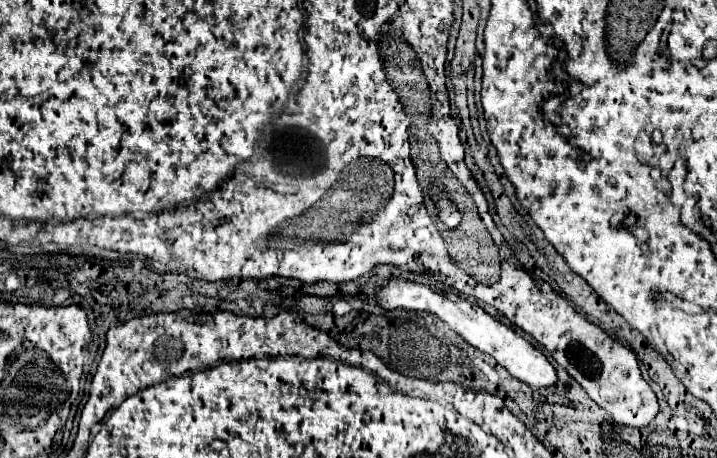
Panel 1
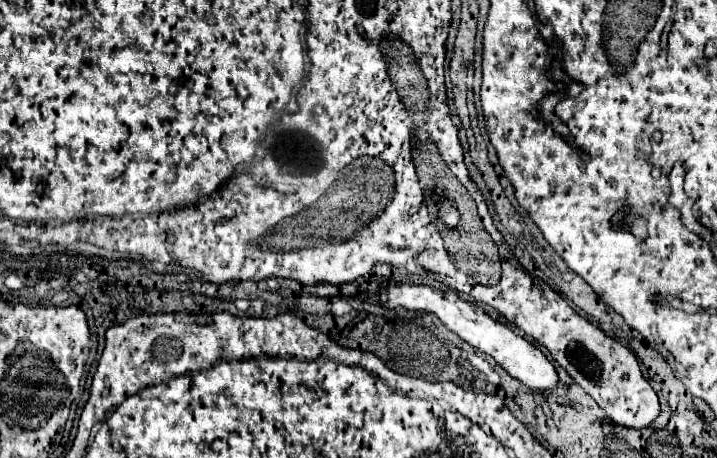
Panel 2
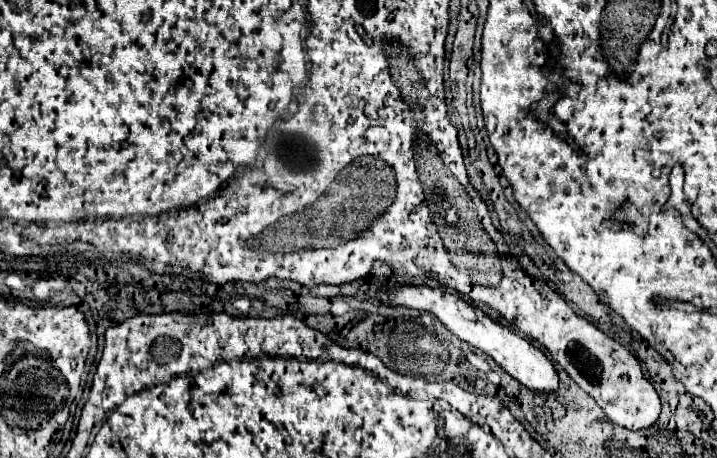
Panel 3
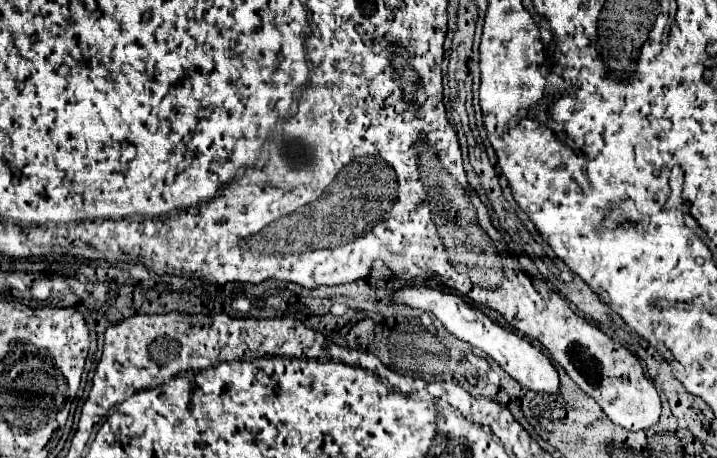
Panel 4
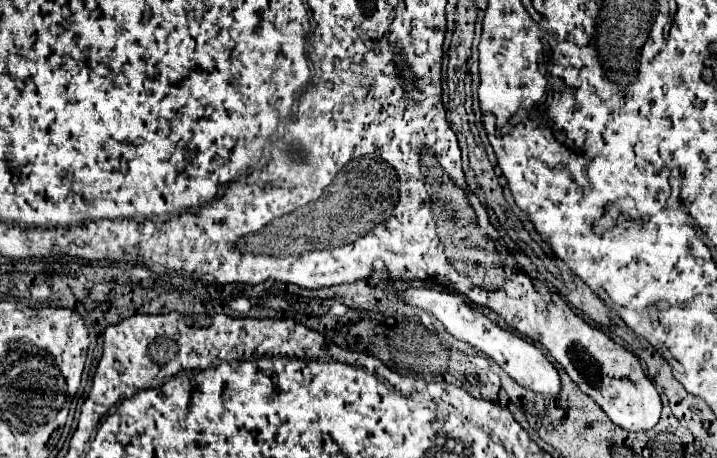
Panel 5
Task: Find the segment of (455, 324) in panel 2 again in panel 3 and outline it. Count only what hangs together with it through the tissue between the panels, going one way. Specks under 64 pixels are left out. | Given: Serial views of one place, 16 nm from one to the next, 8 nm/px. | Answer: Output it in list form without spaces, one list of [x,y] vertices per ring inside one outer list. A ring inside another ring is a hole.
[[[400,286],[400,288],[390,290],[390,304],[394,304],[394,306],[402,304],[408,308],[432,312],[452,334],[456,334],[460,340],[468,342],[470,346],[482,350],[484,354],[492,356],[522,386],[526,386],[534,392],[542,392],[542,394],[550,394],[550,392],[558,390],[558,382],[560,382],[558,372],[540,348],[532,346],[526,338],[514,334],[510,328],[500,326],[498,322],[490,320],[478,306],[462,300],[458,294],[440,292],[440,290],[434,290],[428,286]]]

